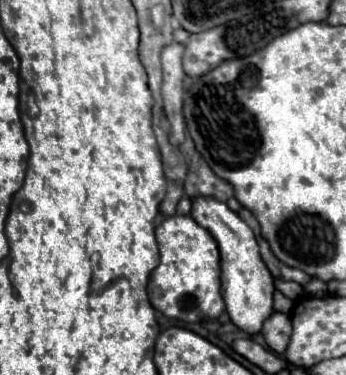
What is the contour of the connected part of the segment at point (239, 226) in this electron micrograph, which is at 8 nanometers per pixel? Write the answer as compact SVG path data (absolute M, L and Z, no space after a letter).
M193 197L191 199L191 217L197 225L207 229L211 237L217 241L219 253L221 253L221 295L227 305L227 313L231 321L247 331L247 333L259 333L263 327L263 321L273 313L273 277L269 269L265 267L259 245L255 241L253 231L245 221L239 219L235 211L231 211L223 201L213 197Z

